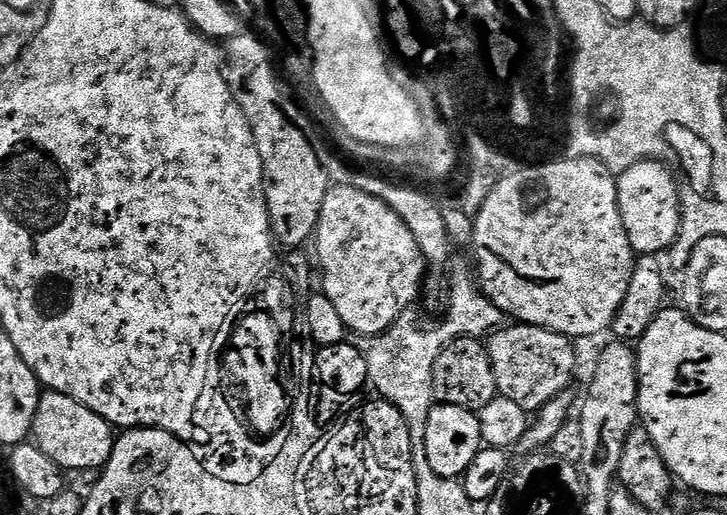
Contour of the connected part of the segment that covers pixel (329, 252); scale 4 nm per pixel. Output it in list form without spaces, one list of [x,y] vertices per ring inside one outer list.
[[[352,184],[329,187],[322,202],[322,214],[318,218],[316,236],[324,275],[322,295],[334,302],[348,332],[377,336],[390,327],[399,316],[409,311],[408,307],[415,302],[416,295],[420,292],[426,261],[414,234],[410,234],[410,226],[406,226],[406,222],[398,218],[398,214],[386,201],[374,198],[374,194],[366,194],[366,190],[356,188]]]

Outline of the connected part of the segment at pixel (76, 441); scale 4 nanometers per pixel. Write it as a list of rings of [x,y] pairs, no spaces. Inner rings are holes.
[[[45,391],[38,402],[30,436],[46,458],[54,458],[59,468],[73,468],[76,472],[84,472],[87,468],[103,469],[116,444],[113,425],[94,414],[94,410],[82,406],[82,402],[74,402],[74,398],[66,394],[49,391]]]

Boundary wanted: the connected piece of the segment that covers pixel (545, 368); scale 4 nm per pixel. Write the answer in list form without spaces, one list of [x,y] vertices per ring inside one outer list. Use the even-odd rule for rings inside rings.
[[[512,322],[498,329],[486,340],[490,362],[494,366],[497,393],[510,398],[510,402],[518,402],[518,406],[522,406],[522,410],[530,414],[539,412],[542,406],[546,406],[546,402],[550,402],[555,396],[565,395],[569,391],[568,383],[576,372],[576,348],[572,344],[575,343],[569,337],[533,324]]]

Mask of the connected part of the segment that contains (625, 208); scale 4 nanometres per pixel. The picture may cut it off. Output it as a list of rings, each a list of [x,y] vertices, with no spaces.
[[[659,159],[639,160],[625,172],[619,173],[616,181],[622,226],[626,230],[626,238],[630,238],[633,253],[640,256],[659,257],[660,252],[667,253],[679,238],[681,185],[664,164]]]

